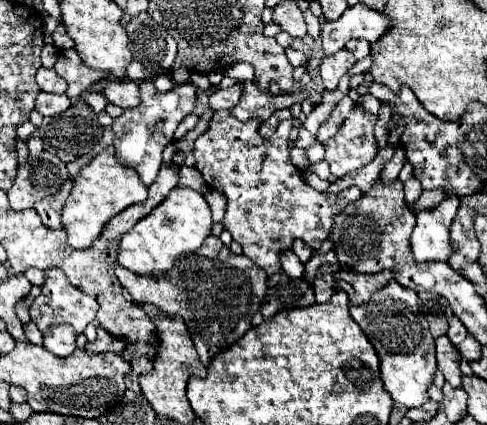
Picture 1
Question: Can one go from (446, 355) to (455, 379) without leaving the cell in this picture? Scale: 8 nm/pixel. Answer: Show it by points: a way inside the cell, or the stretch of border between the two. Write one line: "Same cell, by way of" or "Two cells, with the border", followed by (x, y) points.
Same cell, by way of (450, 367)

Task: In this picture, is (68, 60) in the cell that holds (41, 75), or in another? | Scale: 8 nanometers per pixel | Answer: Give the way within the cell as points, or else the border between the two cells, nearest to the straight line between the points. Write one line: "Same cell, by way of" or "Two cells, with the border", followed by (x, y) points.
Two cells, with the border (53, 68), (67, 82), (67, 92), (65, 94)

